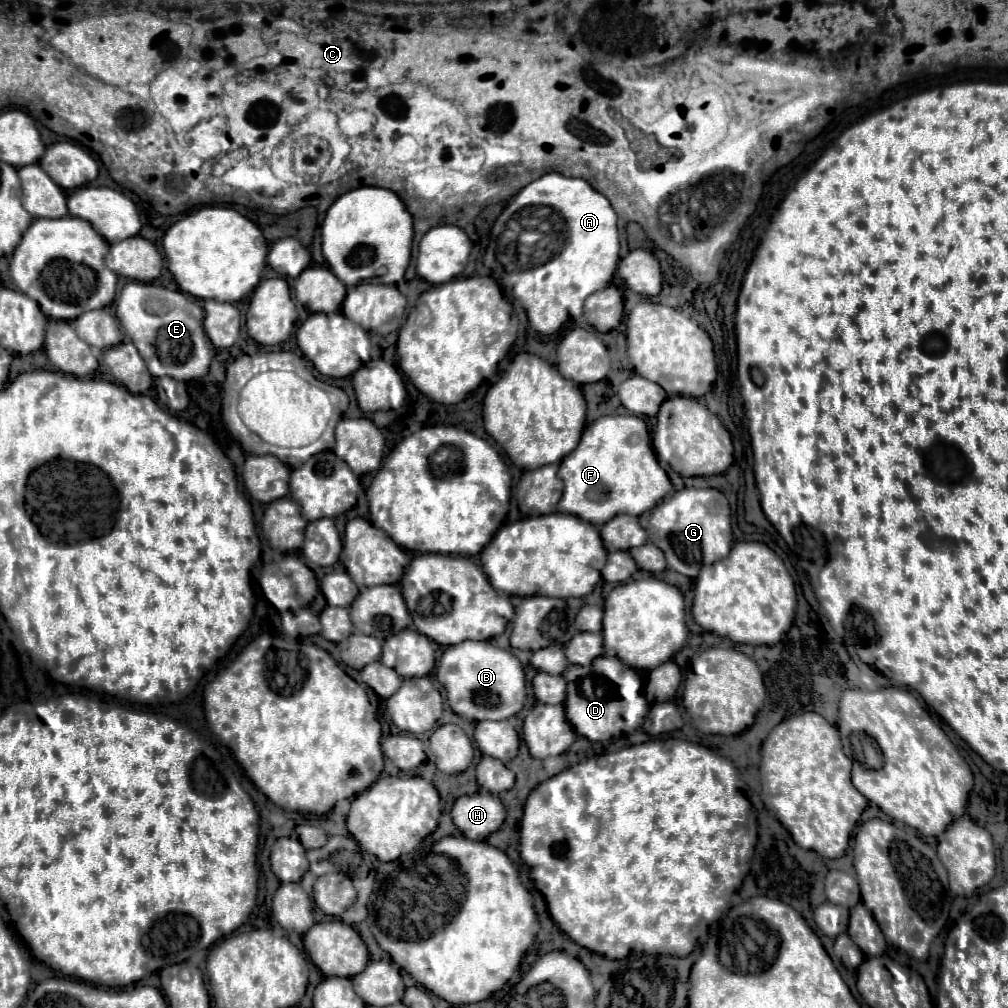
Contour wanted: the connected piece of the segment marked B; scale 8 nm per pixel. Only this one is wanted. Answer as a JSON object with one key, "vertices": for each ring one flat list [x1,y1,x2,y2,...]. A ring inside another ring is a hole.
{"vertices":[[462,641,446,647,436,669,438,681,448,691,448,705,454,713,470,719,502,721,516,715,526,701,526,677,522,663,511,651,496,647,490,641]]}

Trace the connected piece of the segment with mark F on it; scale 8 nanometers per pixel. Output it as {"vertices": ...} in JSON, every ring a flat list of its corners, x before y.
{"vertices":[[602,415,590,423,580,437,580,445,562,459,558,477,564,481,564,493,558,503,558,511,576,515,592,525,602,525,620,513,642,515,672,491,672,483,652,451,648,427,644,419,636,415]]}

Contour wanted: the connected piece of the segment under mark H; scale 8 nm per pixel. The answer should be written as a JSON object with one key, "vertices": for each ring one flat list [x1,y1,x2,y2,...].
{"vertices":[[480,788,474,795,458,797,450,815,462,835,474,841,484,841,490,833,500,829,506,811,496,795]]}

